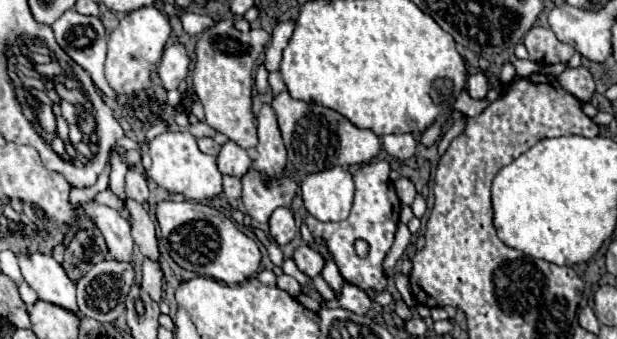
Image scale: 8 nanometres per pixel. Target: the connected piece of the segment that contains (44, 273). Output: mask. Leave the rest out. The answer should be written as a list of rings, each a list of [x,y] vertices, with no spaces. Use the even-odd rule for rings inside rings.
[[[53,252],[17,254],[17,262],[25,282],[39,294],[41,300],[59,304],[61,308],[67,308],[75,314],[79,312],[75,300],[75,282],[69,280]]]

